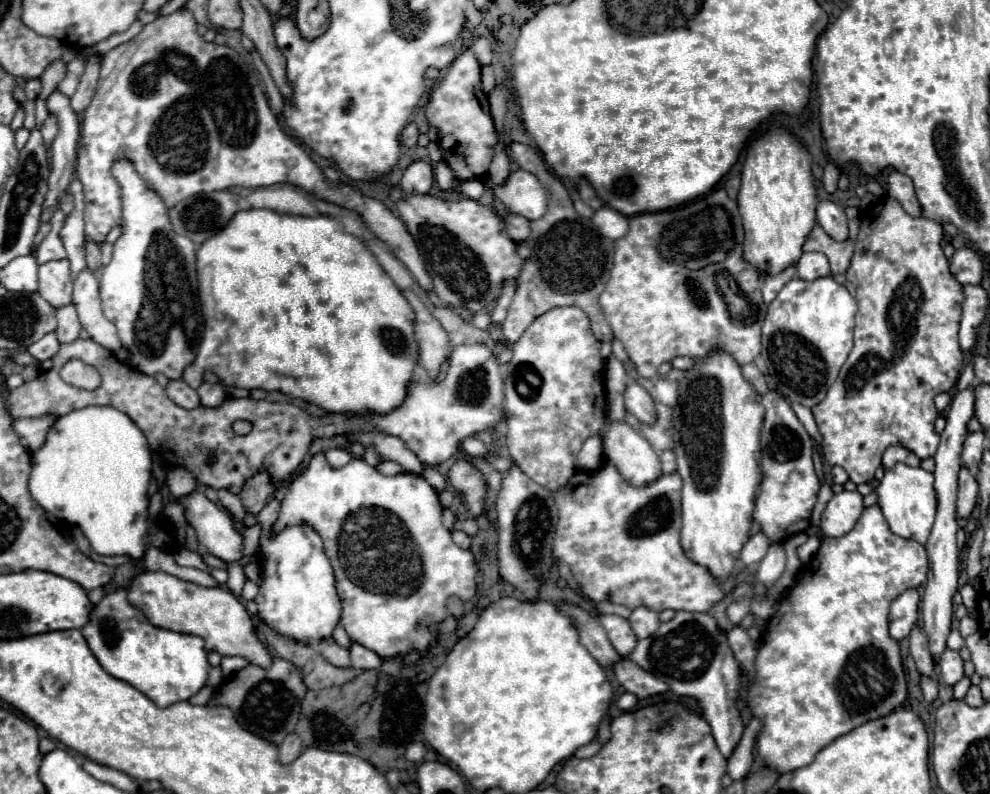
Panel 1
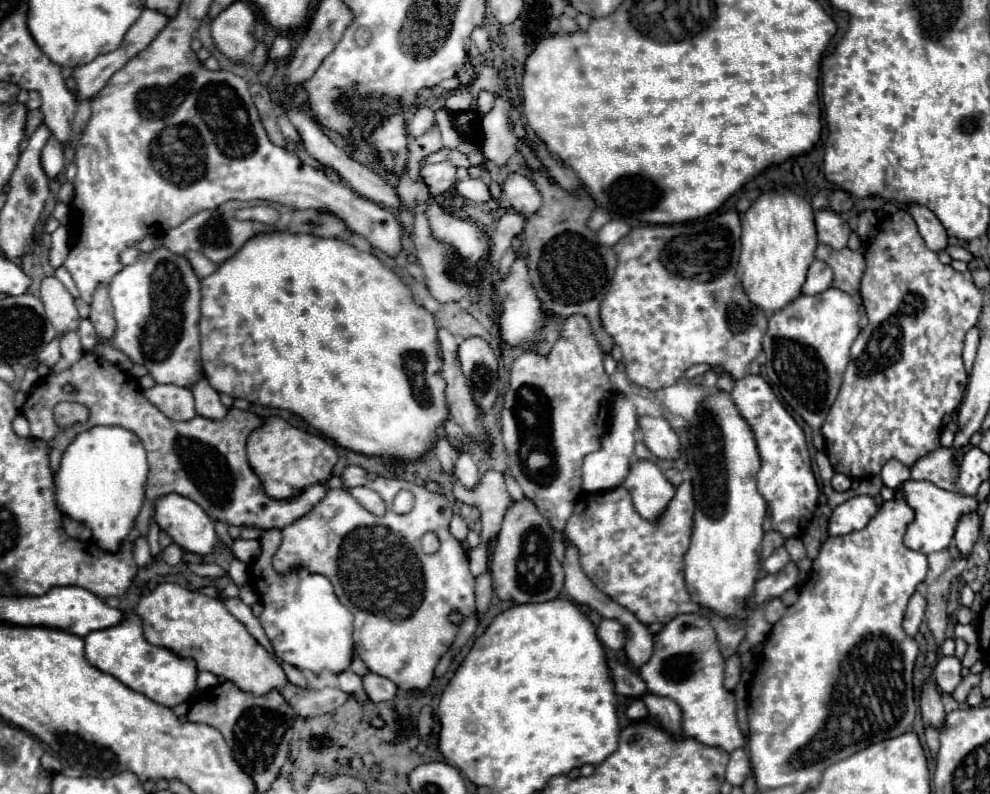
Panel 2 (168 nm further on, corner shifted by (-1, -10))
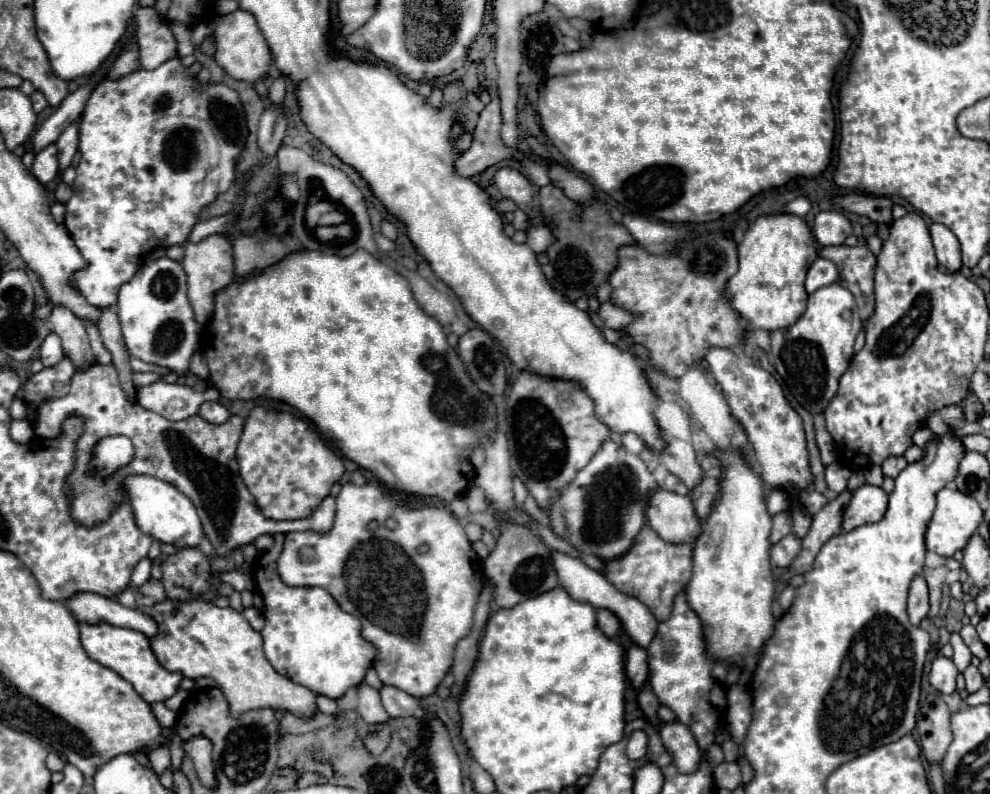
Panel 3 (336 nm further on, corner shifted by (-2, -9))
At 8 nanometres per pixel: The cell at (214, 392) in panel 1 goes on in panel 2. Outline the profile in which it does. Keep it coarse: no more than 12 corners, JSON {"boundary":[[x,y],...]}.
{"boundary":[[201,379],[193,387],[197,415],[223,419],[227,407]]}

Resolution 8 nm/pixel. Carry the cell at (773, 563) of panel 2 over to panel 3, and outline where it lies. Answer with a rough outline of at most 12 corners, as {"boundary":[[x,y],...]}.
{"boundary":[[794,534],[770,550],[772,566],[788,568],[798,556],[800,538]]}

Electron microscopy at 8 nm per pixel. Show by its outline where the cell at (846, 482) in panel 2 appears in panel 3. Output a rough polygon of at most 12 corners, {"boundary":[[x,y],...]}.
{"boundary":[[842,464],[826,468],[826,484],[836,494],[846,490],[850,470]]}

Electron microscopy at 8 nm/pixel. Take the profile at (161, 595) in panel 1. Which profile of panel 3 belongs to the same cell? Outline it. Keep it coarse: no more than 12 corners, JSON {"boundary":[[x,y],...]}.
{"boundary":[[166,600],[150,640],[184,678],[212,678],[234,718],[312,718],[316,694],[270,666],[240,612]]}

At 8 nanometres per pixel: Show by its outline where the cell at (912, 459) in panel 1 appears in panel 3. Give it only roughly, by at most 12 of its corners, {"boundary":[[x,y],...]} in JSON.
{"boundary":[[886,458],[884,476],[896,478],[904,468],[904,458]]}

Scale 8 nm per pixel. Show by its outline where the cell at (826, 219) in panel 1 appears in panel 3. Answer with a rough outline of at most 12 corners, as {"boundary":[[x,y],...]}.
{"boundary":[[836,210],[816,214],[814,236],[822,246],[840,246],[852,224]]}

